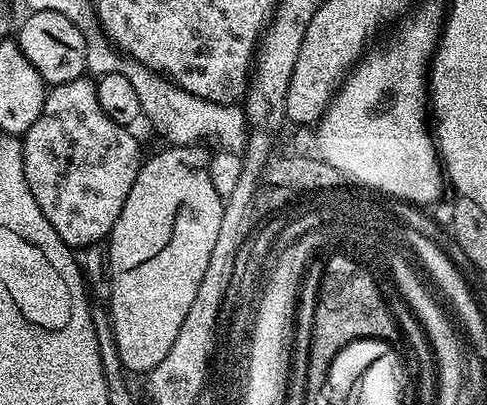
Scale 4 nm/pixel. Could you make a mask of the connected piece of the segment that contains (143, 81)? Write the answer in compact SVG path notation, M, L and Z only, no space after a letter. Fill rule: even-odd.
M124 59L119 64L117 74L123 74L137 92L140 112L148 119L150 125L172 146L198 144L199 140L212 139L219 143L224 152L244 152L248 146L247 129L249 122L244 108L240 104L221 105L212 101L201 99L191 92L185 91L174 82L144 65L133 60Z

